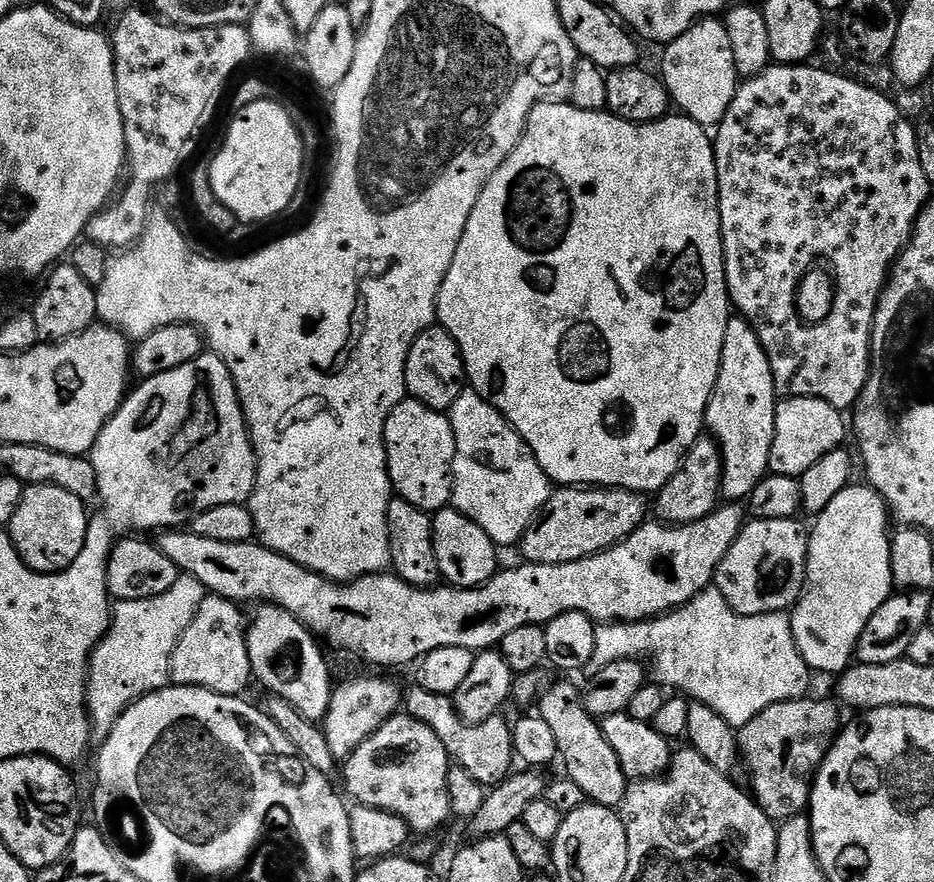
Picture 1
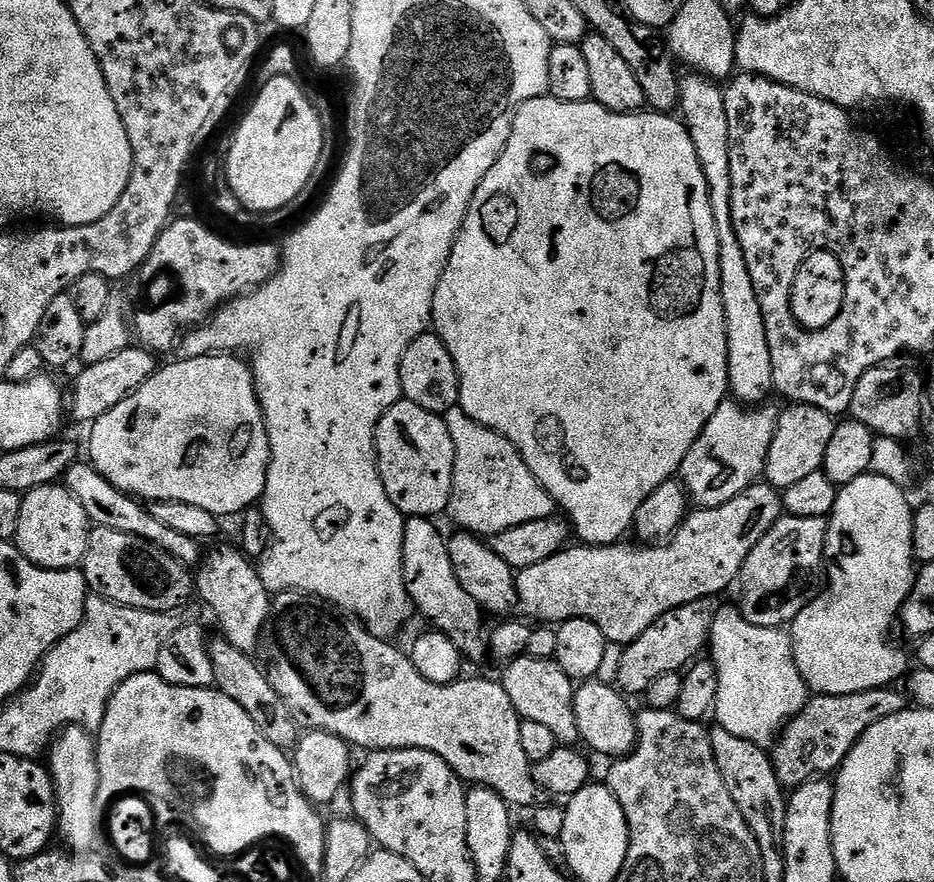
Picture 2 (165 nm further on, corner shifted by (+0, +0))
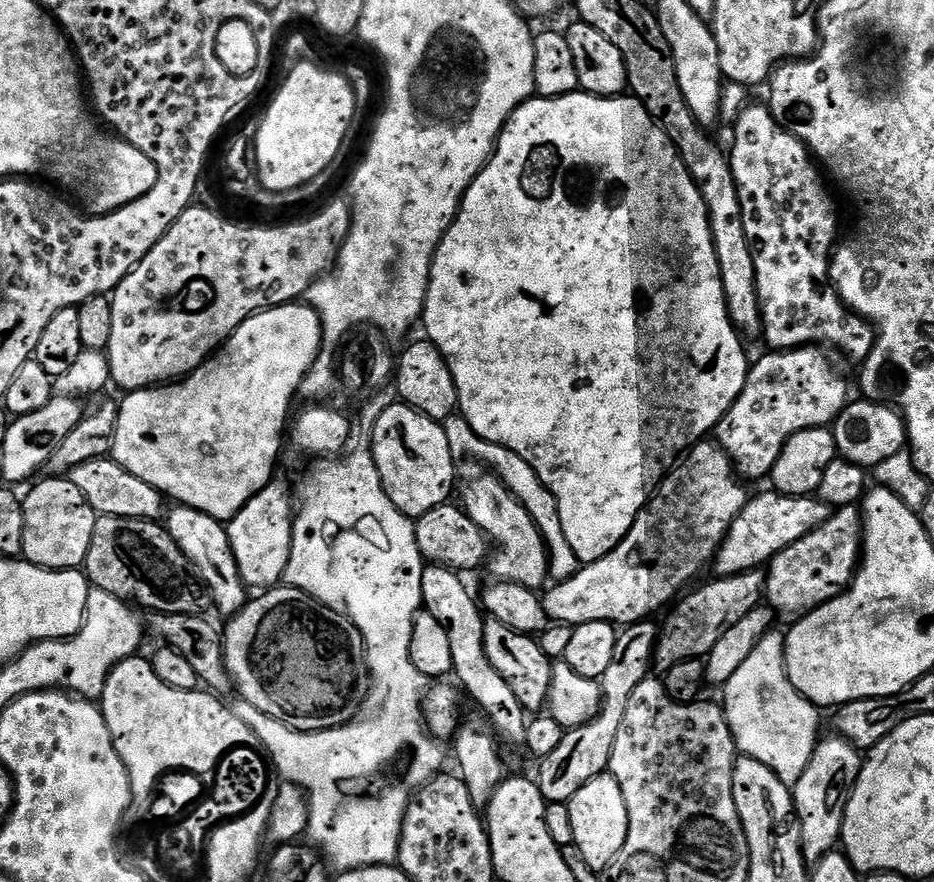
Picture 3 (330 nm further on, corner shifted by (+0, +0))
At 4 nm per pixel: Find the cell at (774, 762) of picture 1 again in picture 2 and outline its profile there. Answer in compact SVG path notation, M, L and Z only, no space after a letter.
M889 686L858 694L813 695L806 707L784 725L783 732L771 749L772 765L778 774L778 782L785 789L795 790L806 782L835 773L850 750L854 750L858 738L862 738L862 734L866 734L874 722L882 722L882 718L890 718L909 707L909 697L903 691L895 692L894 689Z

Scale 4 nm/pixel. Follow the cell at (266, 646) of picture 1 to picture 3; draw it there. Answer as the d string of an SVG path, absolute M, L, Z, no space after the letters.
M172 506L167 509L166 527L170 538L174 538L184 557L192 563L201 584L207 588L208 596L212 600L212 608L220 611L224 618L231 618L242 611L250 599L250 592L244 587L240 577L238 562L230 546L227 527L202 510L183 506Z

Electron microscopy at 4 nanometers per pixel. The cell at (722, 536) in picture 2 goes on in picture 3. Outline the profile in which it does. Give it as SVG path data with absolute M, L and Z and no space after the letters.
M767 490L761 496L753 495L746 507L734 518L726 538L720 543L714 561L715 575L737 576L743 572L760 570L771 562L786 546L806 538L828 521L830 509L820 499L812 496L784 496L781 492Z

